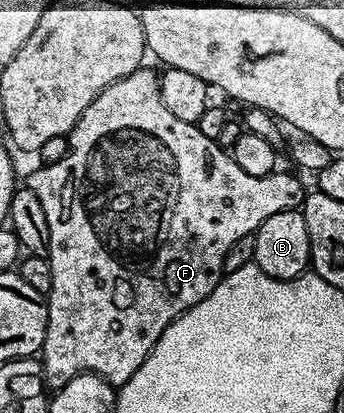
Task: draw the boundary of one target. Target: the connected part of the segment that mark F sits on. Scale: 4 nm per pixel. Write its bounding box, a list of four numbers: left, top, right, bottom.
[26,66,306,390]

